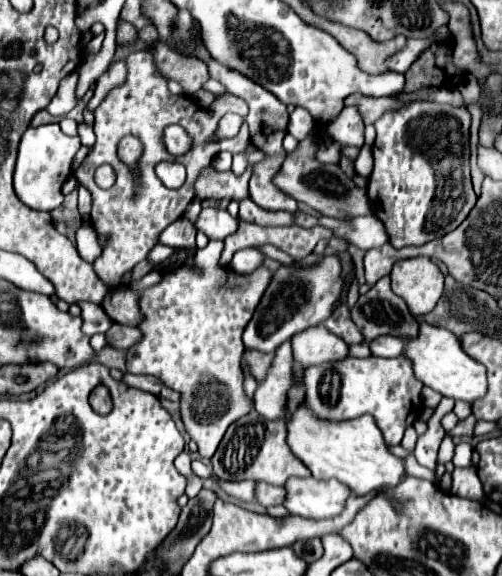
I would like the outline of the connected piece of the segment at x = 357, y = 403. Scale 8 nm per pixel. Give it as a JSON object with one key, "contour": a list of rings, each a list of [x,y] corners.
{"contour":[[[345,357],[331,363],[311,365],[303,369],[307,405],[325,419],[345,421],[369,413],[375,417],[387,445],[399,445],[403,433],[423,411],[423,385],[411,375],[411,363],[405,357]]]}

